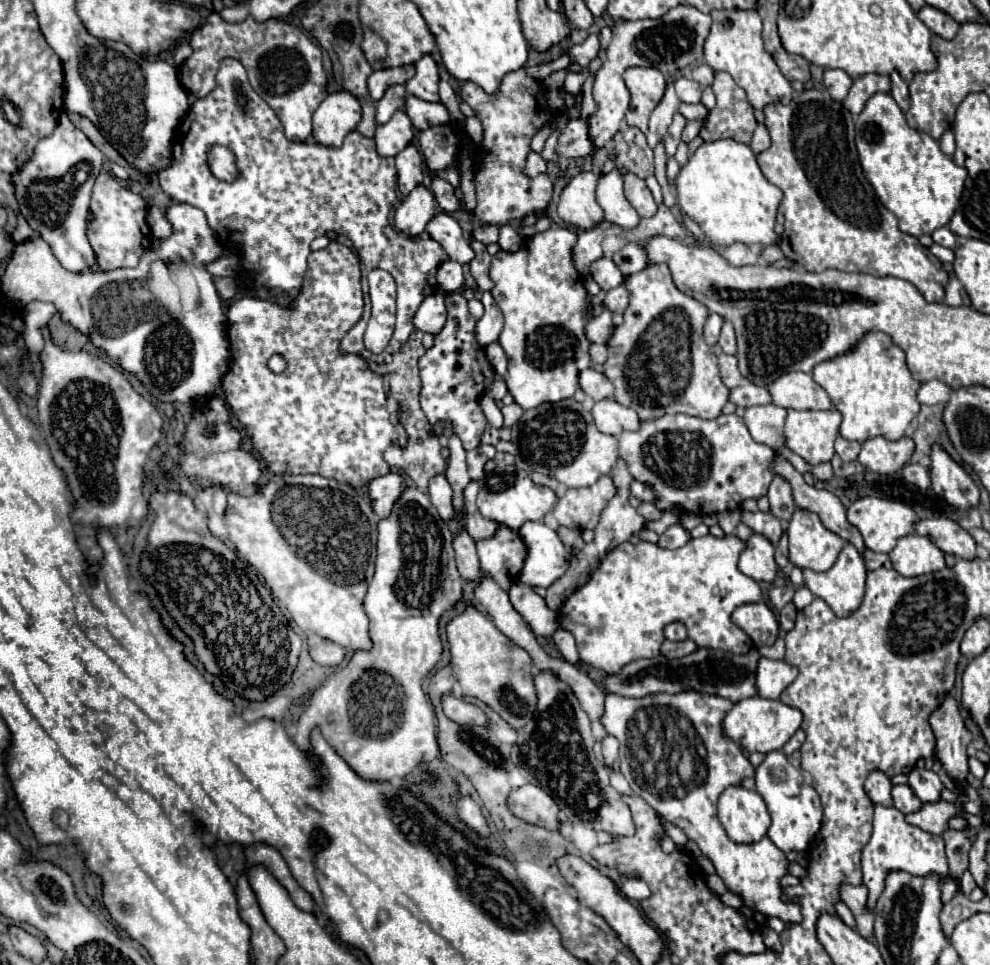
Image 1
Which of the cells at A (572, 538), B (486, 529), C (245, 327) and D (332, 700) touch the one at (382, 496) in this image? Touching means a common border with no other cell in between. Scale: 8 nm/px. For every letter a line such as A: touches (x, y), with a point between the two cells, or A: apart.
A: apart
B: apart
C: touches (376, 477)
D: touches (393, 504)

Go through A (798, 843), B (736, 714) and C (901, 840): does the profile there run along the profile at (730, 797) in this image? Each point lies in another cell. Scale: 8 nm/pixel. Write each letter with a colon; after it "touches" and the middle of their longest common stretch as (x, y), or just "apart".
A: touches (767, 809)
B: apart
C: apart

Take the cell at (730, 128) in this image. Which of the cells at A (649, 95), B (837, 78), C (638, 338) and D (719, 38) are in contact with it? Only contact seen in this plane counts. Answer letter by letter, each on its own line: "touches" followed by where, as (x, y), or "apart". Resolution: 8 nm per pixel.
A: apart
B: apart
C: apart
D: touches (739, 86)

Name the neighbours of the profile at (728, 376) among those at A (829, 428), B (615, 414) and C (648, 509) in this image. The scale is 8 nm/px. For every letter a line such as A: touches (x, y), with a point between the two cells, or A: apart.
A: apart
B: apart
C: apart

